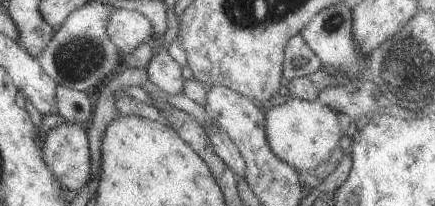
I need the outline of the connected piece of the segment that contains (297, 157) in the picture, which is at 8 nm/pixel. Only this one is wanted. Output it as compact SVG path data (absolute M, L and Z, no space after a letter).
M287 96L283 105L264 110L265 138L272 153L296 171L310 171L328 159L342 137L335 112L320 101L309 102Z

